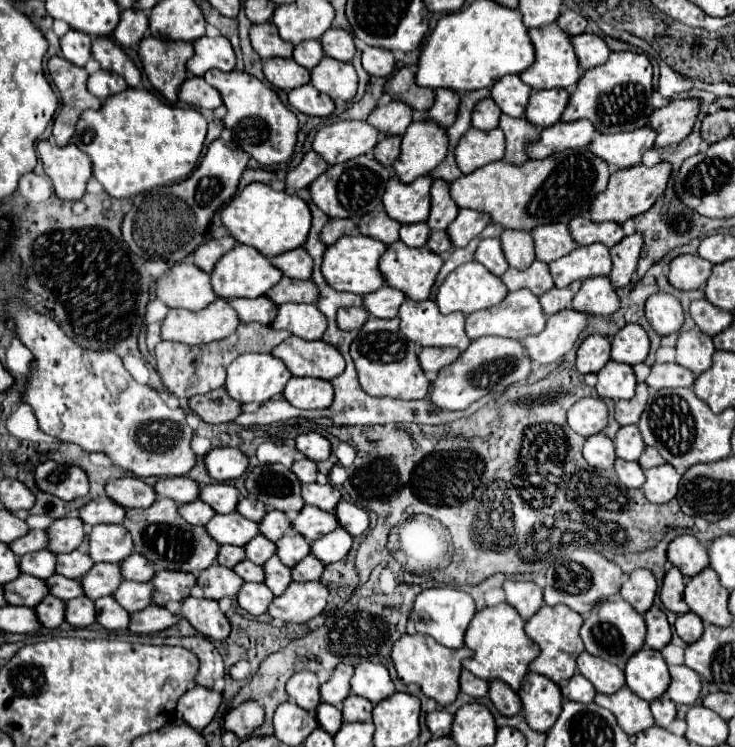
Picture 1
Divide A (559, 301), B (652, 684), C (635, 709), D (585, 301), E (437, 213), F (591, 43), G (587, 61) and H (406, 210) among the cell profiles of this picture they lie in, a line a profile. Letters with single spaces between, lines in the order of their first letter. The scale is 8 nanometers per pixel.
A
B
C
D
E
F G
H

